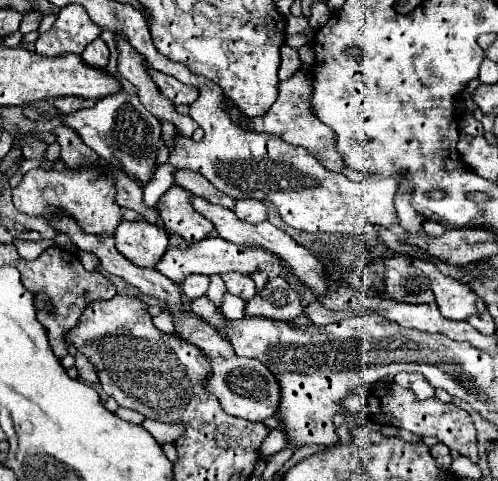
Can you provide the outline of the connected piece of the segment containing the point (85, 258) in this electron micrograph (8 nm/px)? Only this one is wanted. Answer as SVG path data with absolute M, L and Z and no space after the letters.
M79 250L77 252L77 256L78 258L80 258L82 265L84 266L84 268L86 268L86 270L88 271L97 270L99 259L95 254L92 254L91 252Z

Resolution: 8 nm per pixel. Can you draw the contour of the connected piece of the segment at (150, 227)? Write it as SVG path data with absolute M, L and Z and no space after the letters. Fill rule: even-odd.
M122 220L114 234L118 252L142 268L156 268L160 256L168 248L168 234L150 222L126 222Z

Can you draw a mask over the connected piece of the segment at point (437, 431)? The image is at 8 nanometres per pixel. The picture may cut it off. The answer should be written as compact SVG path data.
M394 382L382 384L380 388L374 388L366 394L366 410L368 418L380 426L394 426L410 430L418 436L436 436L440 438L448 448L458 450L462 456L468 456L472 462L480 460L478 452L478 440L476 440L476 428L472 424L472 418L466 410L454 406L454 404L442 404L438 398L418 400L412 390L396 386Z

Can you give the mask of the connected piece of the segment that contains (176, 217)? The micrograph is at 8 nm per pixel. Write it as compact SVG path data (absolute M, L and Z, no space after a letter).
M172 186L158 202L160 218L168 232L174 232L186 240L186 244L196 244L214 234L212 222L198 214L190 204L188 190Z

